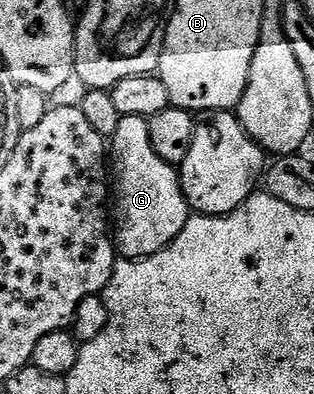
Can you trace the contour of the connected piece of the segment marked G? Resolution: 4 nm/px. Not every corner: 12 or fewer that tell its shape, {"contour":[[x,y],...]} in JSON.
{"contour":[[148,121],[111,140],[111,233],[125,260],[173,243],[190,217]]}

